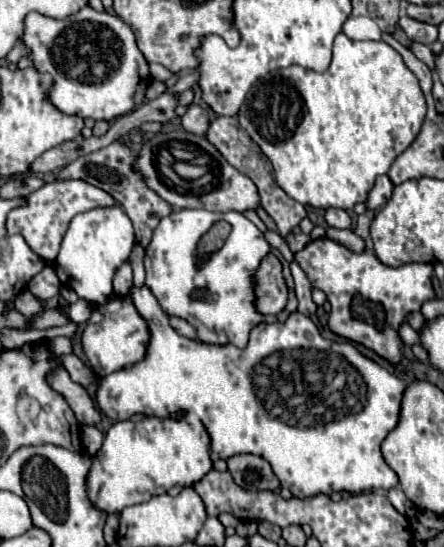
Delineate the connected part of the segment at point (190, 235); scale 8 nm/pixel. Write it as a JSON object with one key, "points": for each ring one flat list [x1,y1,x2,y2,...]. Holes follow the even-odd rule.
{"points":[[178,209,178,211,172,211,168,217,160,219,158,227,154,229,152,241,146,247,144,265,146,265,146,285,154,293,154,297,158,299,164,313,186,319,198,331,198,339,204,341,204,343,212,343,212,345,232,343,232,345,244,349,246,343,248,343,248,333,250,333,252,327,256,327,258,323,264,323,264,321,268,321,268,323,286,321,288,315,294,313,296,305,298,305,296,293,294,293,294,279,292,279,292,273,290,273,290,267,288,267,286,259,278,251,274,251,268,245,268,241,264,239,262,231,238,211,228,211,228,213,214,213,214,211,206,211,206,209],[220,219,226,219,234,227,234,235,230,231,228,239,224,241,224,245,218,251,206,253,204,259,200,259,198,243,200,243,202,235,206,231,210,231,212,225],[270,251,276,253,280,263,282,263,282,275,284,275,284,281,286,281,286,287,288,287,288,303,286,303,284,311,280,311,278,315,268,317,268,315,262,315,256,309,256,271,258,271,264,255,268,255]]}

